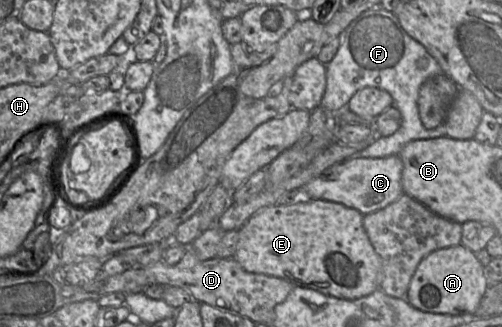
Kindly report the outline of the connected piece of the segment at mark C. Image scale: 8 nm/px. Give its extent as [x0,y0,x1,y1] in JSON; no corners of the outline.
[301,155,403,215]

